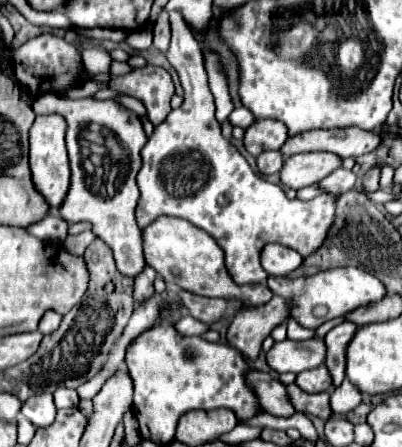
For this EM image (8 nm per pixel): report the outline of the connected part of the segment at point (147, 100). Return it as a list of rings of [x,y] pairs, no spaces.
[[[146,65],[134,69],[128,75],[112,77],[112,89],[136,97],[148,109],[148,119],[158,125],[170,113],[170,99],[174,95],[174,83],[166,69],[158,65]]]

